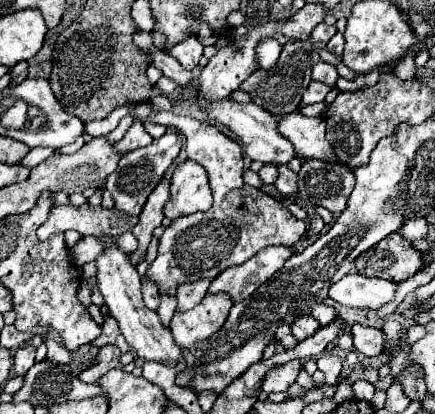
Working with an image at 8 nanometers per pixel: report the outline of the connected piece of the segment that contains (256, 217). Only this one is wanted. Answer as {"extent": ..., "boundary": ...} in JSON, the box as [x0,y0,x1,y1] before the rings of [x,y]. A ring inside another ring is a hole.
{"extent":[147,111,305,295],"boundary":[[[171,111],[153,115],[153,123],[175,127],[181,135],[185,135],[187,157],[205,167],[215,199],[209,211],[179,217],[165,229],[157,259],[147,271],[147,277],[159,285],[161,293],[175,295],[175,289],[181,283],[199,281],[203,277],[215,279],[227,267],[241,265],[269,245],[291,247],[305,235],[305,221],[295,219],[277,199],[243,181],[243,153],[237,141],[223,135],[215,125],[207,121],[175,115]]]}

